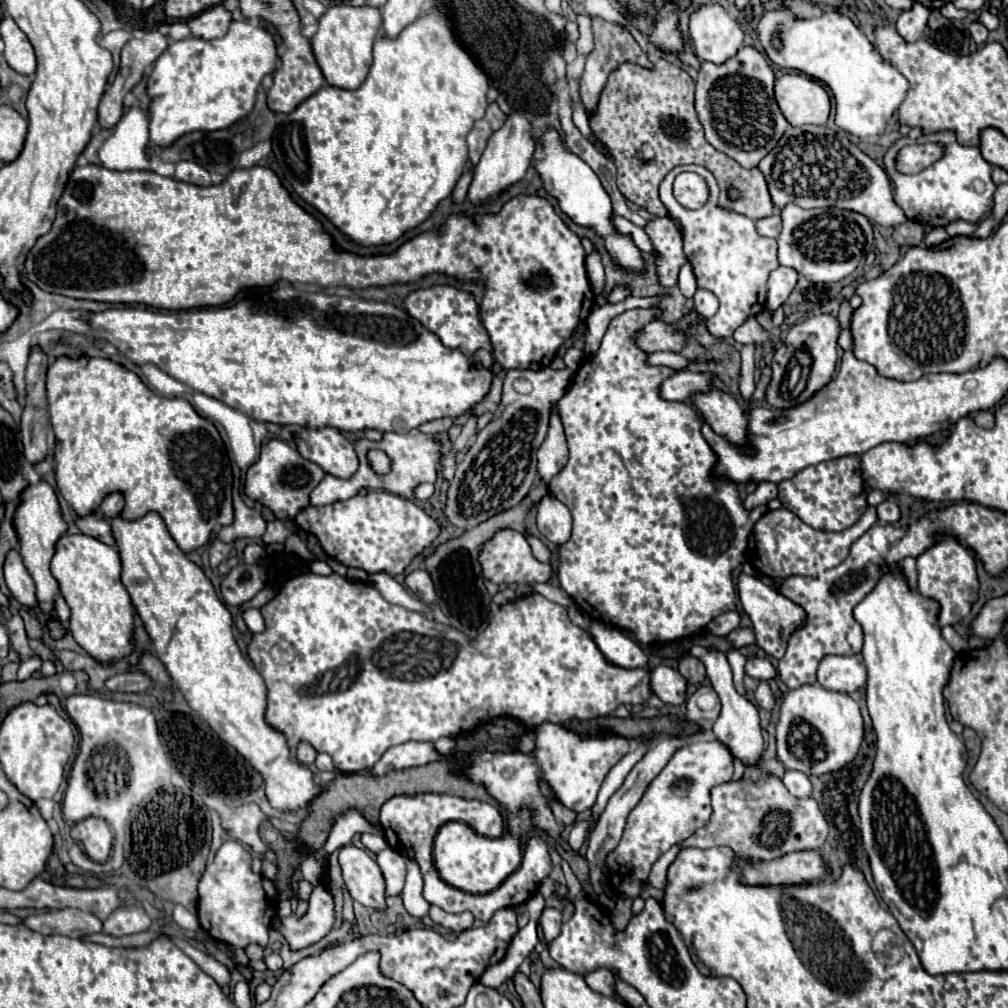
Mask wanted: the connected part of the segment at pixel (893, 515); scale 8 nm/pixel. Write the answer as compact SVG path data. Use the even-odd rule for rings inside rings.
M884 500L876 506L876 514L878 514L878 522L888 522L894 524L900 520L900 508L896 506L894 500Z

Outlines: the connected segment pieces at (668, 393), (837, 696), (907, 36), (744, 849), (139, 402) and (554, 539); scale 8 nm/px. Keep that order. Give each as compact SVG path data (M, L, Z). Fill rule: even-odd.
M676 372L660 384L660 396L668 402L688 402L694 392L710 390L712 382L702 372Z
M802 684L800 688L788 690L780 702L780 718L776 724L776 746L778 758L788 770L800 770L808 776L820 776L826 772L840 770L844 764L852 762L864 738L864 726L858 704L844 692L832 692L820 684Z
M914 2L914 6L912 6L910 10L906 10L906 12L900 14L900 18L898 18L898 22L896 22L898 34L900 34L904 40L908 40L908 42L916 42L916 40L922 38L922 34L924 34L928 16L930 16L930 10L924 8L924 4Z
M766 776L758 782L732 780L716 786L712 790L710 824L698 828L688 840L682 842L682 846L684 848L728 846L738 856L774 860L790 852L820 850L826 838L828 838L828 822L820 812L816 800L814 798L800 800L784 788L780 778Z
M66 356L58 358L50 368L48 368L48 376L46 376L46 390L48 390L48 414L50 414L50 424L54 428L56 434L56 446L54 446L54 460L56 460L56 486L60 490L60 494L64 496L64 500L70 504L70 508L74 510L74 514L78 518L96 514L100 510L102 500L112 494L112 492L122 492L124 494L124 508L120 512L120 516L124 520L138 520L148 512L158 512L170 532L170 536L174 538L174 542L178 544L178 548L186 554L192 552L204 544L210 542L210 536L214 532L218 532L222 526L232 524L234 520L234 508L232 508L232 468L228 466L228 456L224 450L224 442L216 430L216 426L198 416L196 410L190 406L190 402L186 402L184 398L162 398L158 394L154 394L150 388L146 388L146 384L130 370L122 368L120 364L106 360L106 358L78 358L78 360L70 360ZM178 440L178 456L172 456L174 450L174 442Z
M546 494L538 504L538 516L536 516L538 530L556 546L566 544L570 530L572 530L572 516L568 508L556 500L552 494Z

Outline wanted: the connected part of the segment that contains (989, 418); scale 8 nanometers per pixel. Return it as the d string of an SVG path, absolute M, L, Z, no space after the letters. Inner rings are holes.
M979 411L972 413L974 422L983 428L992 428L995 424L995 418L992 411Z

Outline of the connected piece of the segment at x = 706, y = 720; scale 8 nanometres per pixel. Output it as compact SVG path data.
M700 686L690 698L688 698L688 712L686 720L688 722L698 722L704 728L708 728L716 716L720 714L720 700L710 686Z

